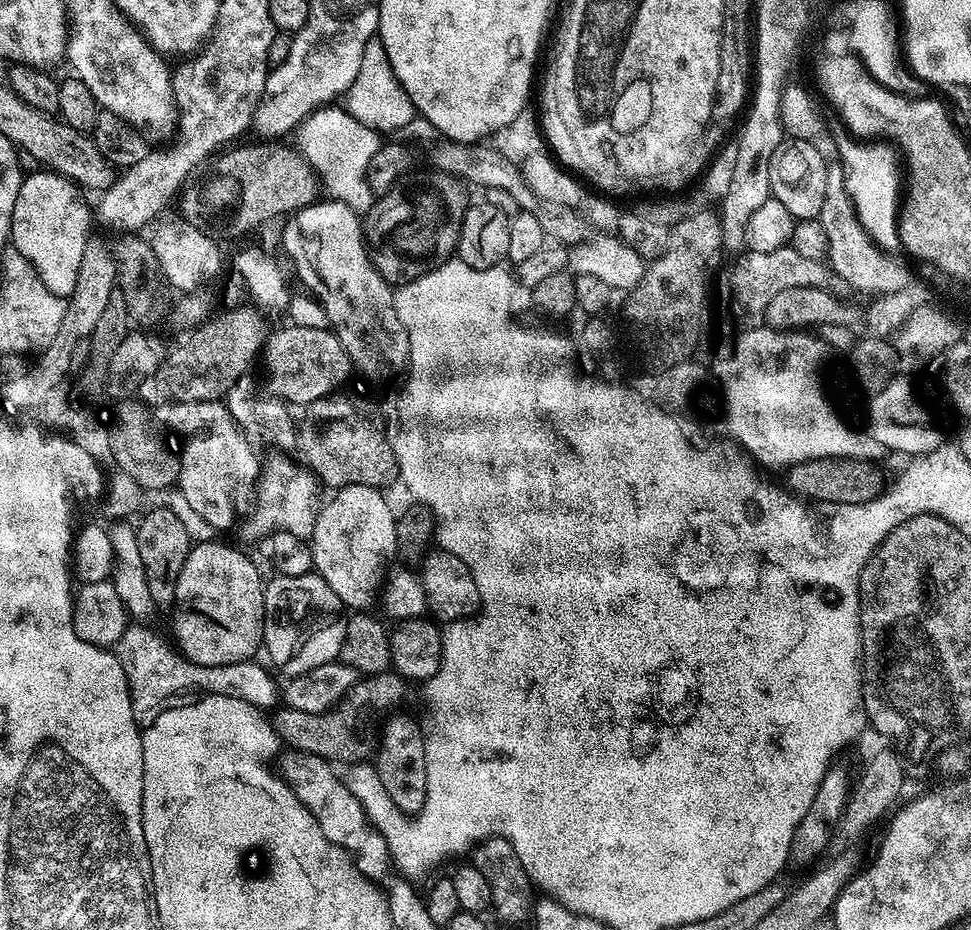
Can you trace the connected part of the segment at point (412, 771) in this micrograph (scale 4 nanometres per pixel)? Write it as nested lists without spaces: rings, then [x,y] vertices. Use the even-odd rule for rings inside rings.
[[[393,715],[388,729],[383,729],[382,739],[378,744],[378,762],[376,762],[376,777],[380,780],[383,795],[392,801],[394,806],[405,816],[412,818],[420,813],[426,804],[426,794],[430,790],[428,784],[428,752],[424,749],[424,736],[420,728],[412,724],[408,716]]]

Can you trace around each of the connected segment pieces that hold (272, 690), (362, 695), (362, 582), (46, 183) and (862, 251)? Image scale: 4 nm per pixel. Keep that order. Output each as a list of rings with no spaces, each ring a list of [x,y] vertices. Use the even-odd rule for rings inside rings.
[[[140,622],[129,623],[127,631],[114,645],[116,657],[120,659],[124,676],[128,679],[132,719],[137,725],[150,725],[158,714],[182,707],[203,695],[242,698],[242,702],[250,702],[250,706],[261,710],[275,709],[281,703],[282,688],[279,683],[276,685],[277,677],[267,667],[264,669],[262,665],[255,664],[255,659],[234,662],[232,665],[202,666],[189,663],[171,650],[162,639],[152,634],[148,626]]]
[[[389,670],[369,676],[355,684],[344,699],[331,711],[320,714],[306,714],[302,710],[282,706],[271,717],[270,723],[276,729],[276,735],[289,749],[306,752],[337,765],[351,766],[365,763],[373,755],[378,744],[376,723],[383,712],[391,713],[396,703],[404,696],[406,681],[399,672]],[[289,744],[289,745],[288,745]],[[337,760],[337,761],[336,761]],[[340,763],[340,764],[339,764]]]
[[[348,486],[333,493],[334,498],[317,511],[315,526],[312,528],[310,543],[312,545],[313,569],[324,584],[330,586],[334,594],[347,609],[365,611],[371,609],[375,596],[379,595],[386,578],[386,569],[392,558],[397,557],[396,514],[383,497],[384,494],[370,486]]]
[[[51,170],[36,171],[40,172],[27,173],[21,179],[12,211],[10,244],[32,263],[54,295],[68,298],[78,282],[78,266],[82,266],[94,212],[84,201],[85,193],[72,181]]]
[[[832,162],[828,165],[826,195],[818,219],[824,228],[824,232],[826,232],[827,255],[830,257],[830,268],[833,273],[836,271],[846,283],[853,284],[860,292],[868,291],[874,292],[872,294],[883,294],[897,289],[898,282],[892,278],[866,280],[867,276],[876,276],[879,272],[885,270],[885,255],[873,243],[867,232],[865,232],[865,228],[861,226],[861,222],[854,212],[853,202],[849,198],[847,190],[845,190],[843,167],[838,162]]]

